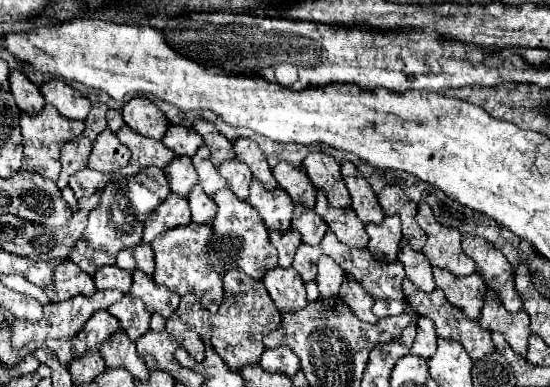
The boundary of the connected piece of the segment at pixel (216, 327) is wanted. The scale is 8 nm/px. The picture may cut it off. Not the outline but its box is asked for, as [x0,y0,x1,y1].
[210,270,280,370]

